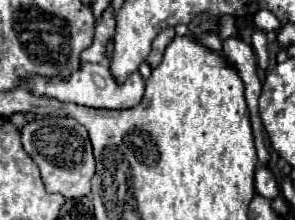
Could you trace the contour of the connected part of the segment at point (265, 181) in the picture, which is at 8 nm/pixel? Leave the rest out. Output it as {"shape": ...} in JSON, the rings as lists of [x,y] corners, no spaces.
{"shape":[[[259,167],[255,171],[255,191],[269,199],[275,199],[279,195],[279,185],[267,167]]]}

